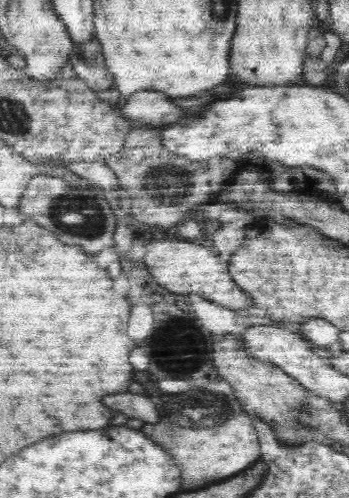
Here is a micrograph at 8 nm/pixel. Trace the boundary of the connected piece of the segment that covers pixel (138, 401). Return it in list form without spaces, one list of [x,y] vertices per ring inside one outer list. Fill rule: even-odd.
[[[116,393],[106,397],[106,405],[110,405],[110,409],[118,411],[120,415],[132,417],[132,419],[140,419],[146,424],[155,424],[159,419],[156,411],[155,403],[150,401],[150,396],[132,395],[132,393]]]

